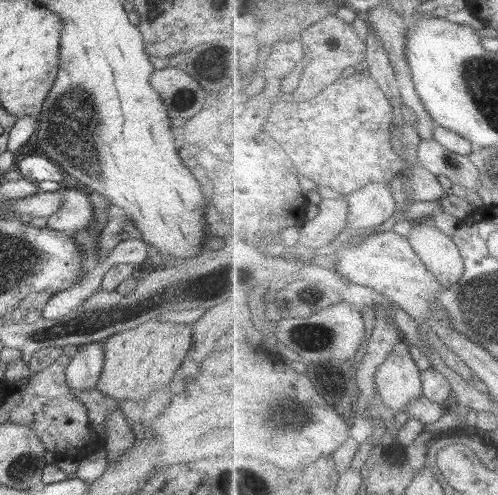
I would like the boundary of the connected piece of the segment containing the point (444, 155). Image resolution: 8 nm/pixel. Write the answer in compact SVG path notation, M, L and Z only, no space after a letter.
M438 139L420 143L419 157L421 164L438 176L447 176L452 182L464 186L471 192L479 192L482 187L482 170L470 156L446 148Z

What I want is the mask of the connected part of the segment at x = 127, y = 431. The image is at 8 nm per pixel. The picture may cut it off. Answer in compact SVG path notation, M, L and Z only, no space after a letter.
M119 406L105 420L105 427L103 449L106 452L107 462L111 462L111 460L117 460L123 454L128 453L134 447L137 436Z

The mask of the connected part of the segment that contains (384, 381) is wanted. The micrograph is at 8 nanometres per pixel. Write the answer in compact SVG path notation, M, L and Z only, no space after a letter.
M411 343L396 345L396 348L389 354L386 363L378 370L377 383L381 392L381 401L396 413L406 412L409 402L425 394L422 372L414 359Z

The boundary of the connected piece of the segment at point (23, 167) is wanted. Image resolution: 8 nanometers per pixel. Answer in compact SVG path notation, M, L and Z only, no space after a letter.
M30 154L30 156L23 157L18 164L14 165L14 168L23 178L37 184L44 182L44 180L63 184L62 174L64 174L64 169L48 157Z

